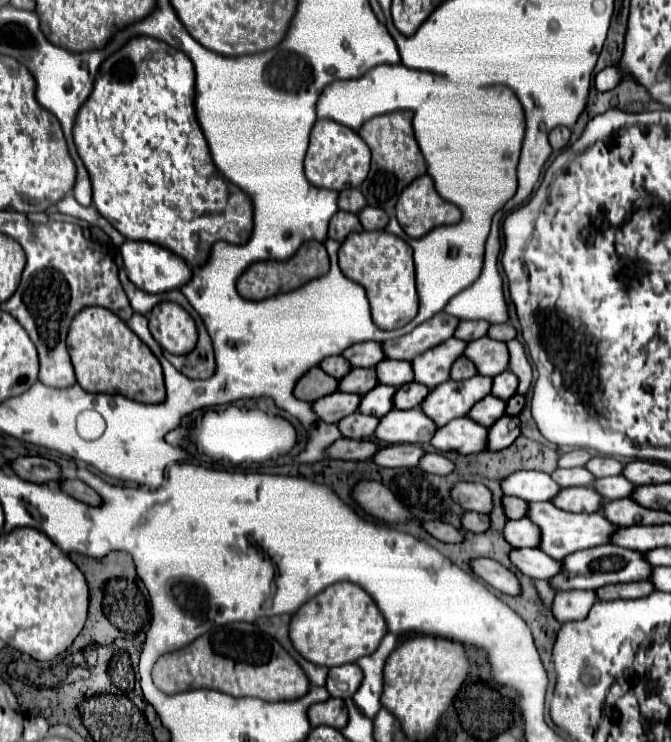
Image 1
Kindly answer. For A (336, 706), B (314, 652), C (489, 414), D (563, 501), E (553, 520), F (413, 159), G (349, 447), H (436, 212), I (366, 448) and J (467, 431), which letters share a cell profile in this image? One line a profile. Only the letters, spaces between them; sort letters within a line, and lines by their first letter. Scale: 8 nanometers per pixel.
A
B
C
D
E
F
G I
H
J

